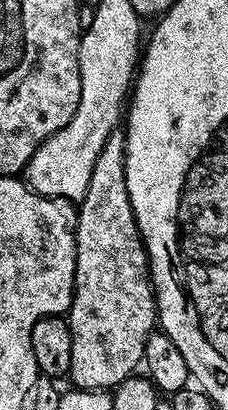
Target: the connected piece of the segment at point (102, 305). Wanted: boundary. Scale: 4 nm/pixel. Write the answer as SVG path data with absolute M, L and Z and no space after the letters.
M114 132L106 140L98 160L94 160L94 172L90 172L90 188L78 203L80 215L75 215L76 228L76 290L72 294L72 307L67 312L68 327L72 333L72 351L67 377L77 390L115 391L116 387L133 377L144 360L146 340L154 332L158 322L156 296L150 281L148 252L134 220L132 205L126 192L124 171L124 140Z

